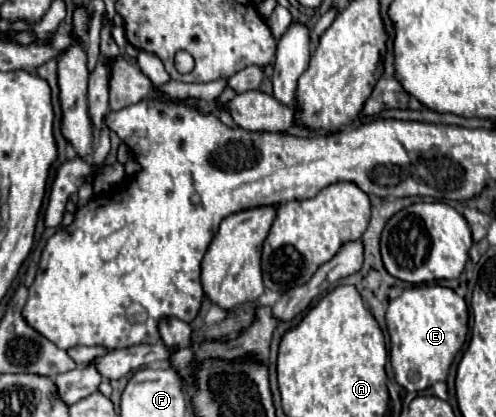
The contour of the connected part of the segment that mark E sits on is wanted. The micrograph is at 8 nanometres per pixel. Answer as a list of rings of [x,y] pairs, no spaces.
[[[437,283],[411,286],[390,300],[386,328],[390,334],[390,362],[396,382],[410,392],[418,392],[446,380],[454,356],[466,342],[468,319],[469,309],[464,298],[452,288]]]

